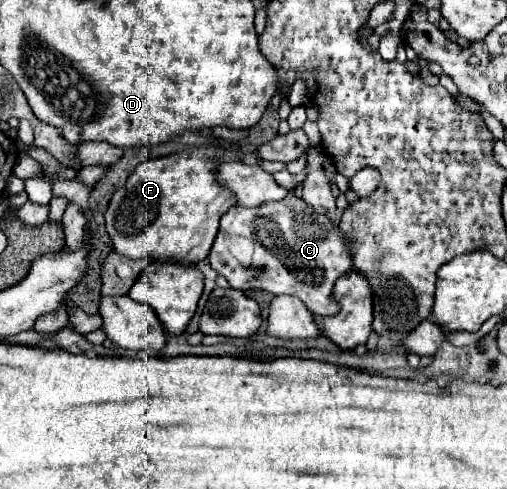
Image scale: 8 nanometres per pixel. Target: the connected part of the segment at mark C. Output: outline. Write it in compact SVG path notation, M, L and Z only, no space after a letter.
M292 190L284 200L262 204L260 208L240 208L232 206L220 220L220 230L214 240L214 246L210 250L210 266L222 274L228 284L236 290L266 290L276 296L288 294L300 298L314 314L318 316L334 316L340 312L340 304L336 304L336 298L332 296L334 282L346 274L352 268L352 242L340 232L340 226L336 226L326 216L320 216L310 220L306 216L306 204L302 198L298 198Z

